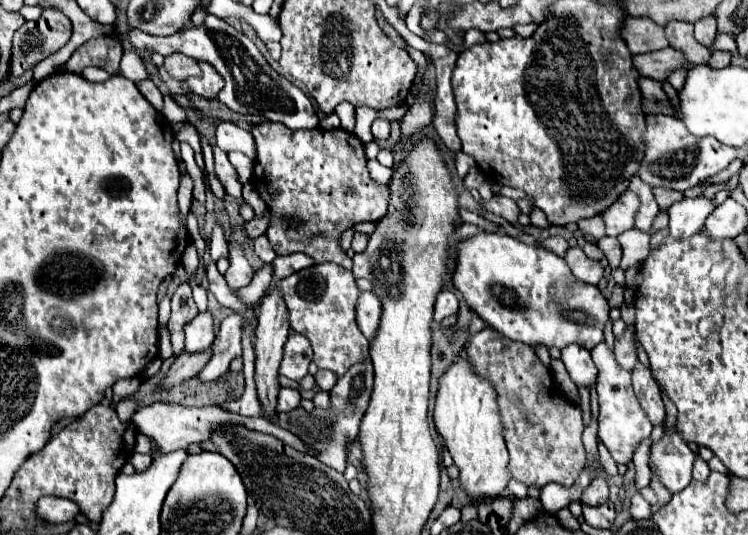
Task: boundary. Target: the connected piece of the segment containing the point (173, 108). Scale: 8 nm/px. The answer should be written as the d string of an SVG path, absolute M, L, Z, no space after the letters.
M165 96L165 110L163 112L165 112L165 118L169 122L181 122L181 120L187 118L185 112L183 112L183 108L179 108L171 96Z

